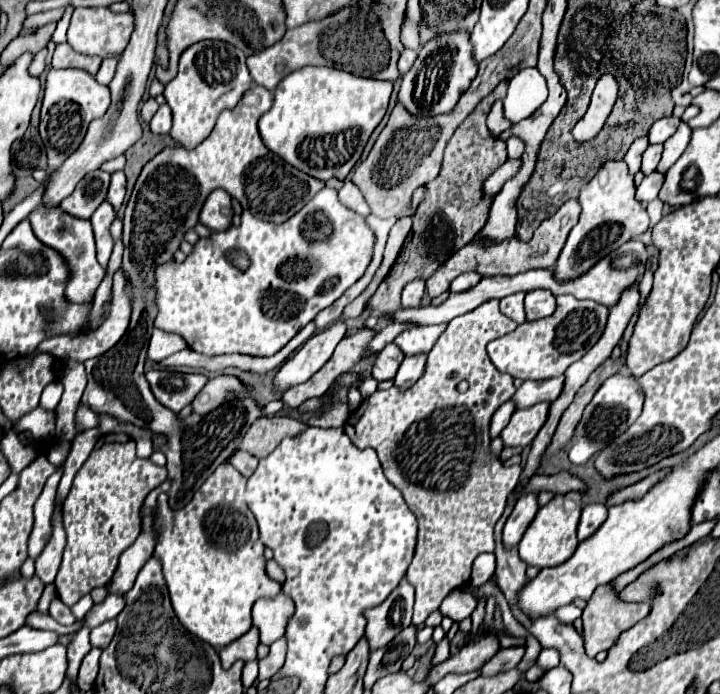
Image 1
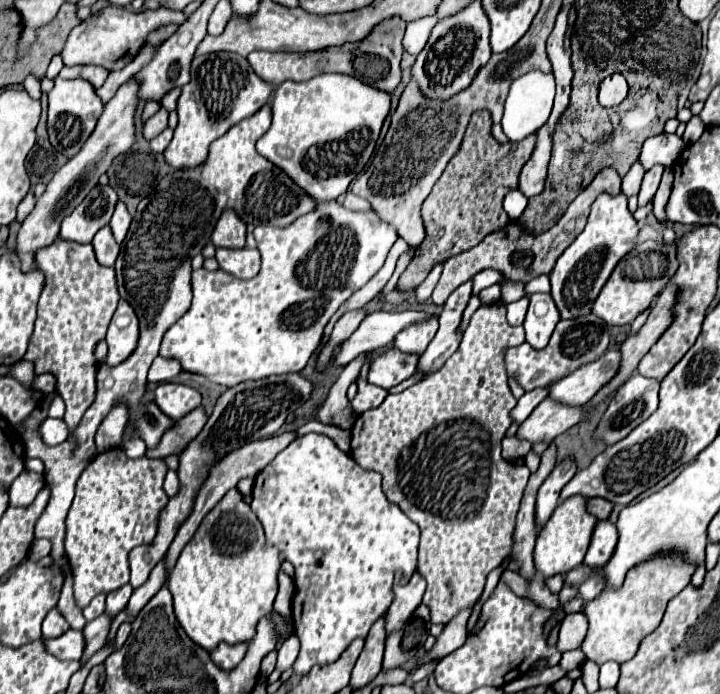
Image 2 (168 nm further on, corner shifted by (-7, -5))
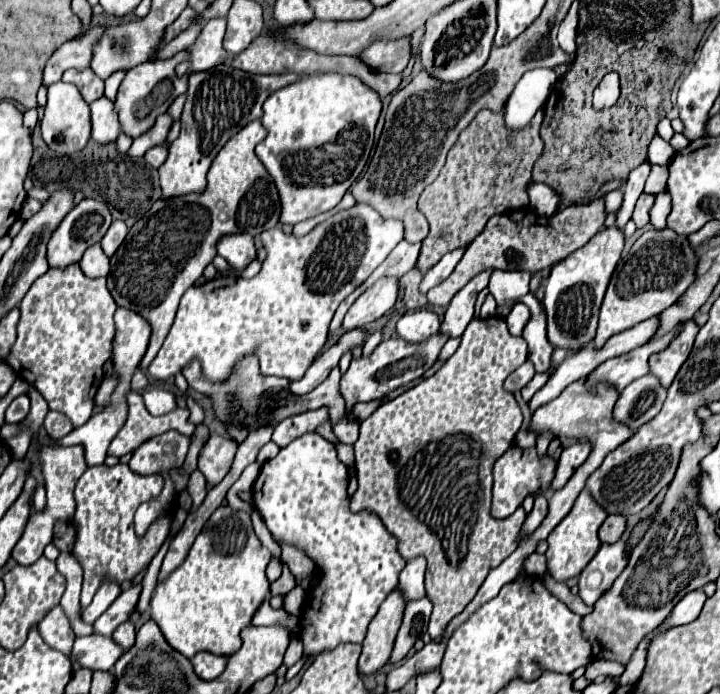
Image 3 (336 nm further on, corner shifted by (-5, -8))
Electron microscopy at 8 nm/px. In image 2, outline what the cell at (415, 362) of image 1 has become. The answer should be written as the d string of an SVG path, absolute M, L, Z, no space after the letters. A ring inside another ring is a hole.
M472 280L461 284L461 287L457 287L451 293L449 301L445 302L443 311L438 317L438 331L419 361L419 371L433 373L433 371L441 369L441 365L447 361L447 357L451 357L453 351L459 347L462 339L459 325L472 296L472 287Z

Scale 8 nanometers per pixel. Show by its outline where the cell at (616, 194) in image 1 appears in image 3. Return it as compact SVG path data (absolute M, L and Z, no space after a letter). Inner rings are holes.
M609 226L599 230L585 246L581 246L551 268L543 304L547 312L547 338L553 346L583 348L595 338L599 306L611 280L611 274L621 260L623 246L623 230L617 226Z

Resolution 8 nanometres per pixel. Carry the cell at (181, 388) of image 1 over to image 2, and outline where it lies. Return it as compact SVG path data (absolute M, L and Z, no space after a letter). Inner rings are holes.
M163 383L155 389L155 403L157 407L171 419L181 419L201 403L201 395L179 383Z

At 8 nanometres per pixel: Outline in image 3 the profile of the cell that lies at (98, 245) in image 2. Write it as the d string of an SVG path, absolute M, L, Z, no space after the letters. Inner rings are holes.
M101 244L89 246L79 264L81 264L81 270L89 278L99 278L99 276L107 276L109 274L109 256L105 256Z

